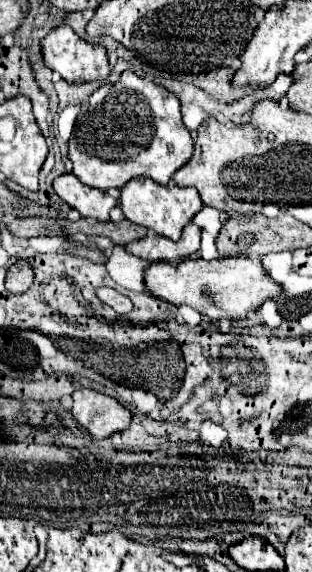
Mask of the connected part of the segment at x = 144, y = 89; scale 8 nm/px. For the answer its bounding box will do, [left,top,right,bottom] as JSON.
[68,72,194,190]

